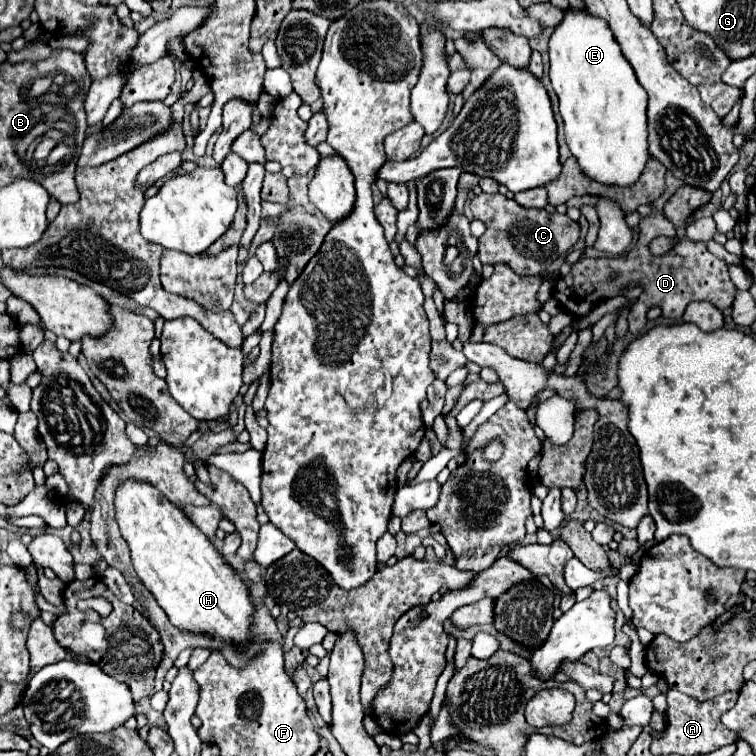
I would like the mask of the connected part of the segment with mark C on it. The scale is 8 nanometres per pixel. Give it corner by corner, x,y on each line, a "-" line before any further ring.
503,194
475,196
471,200
471,212
473,218
485,224
485,234
479,238
481,264
495,266
503,262
509,264
509,268
519,276
543,272
559,256
565,256
567,250
571,250
571,246
579,240
579,224
567,214
547,214
545,210
521,208
515,200
505,198

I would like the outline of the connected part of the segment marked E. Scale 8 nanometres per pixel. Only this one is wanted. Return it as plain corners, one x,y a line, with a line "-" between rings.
567,10
563,22
555,28
549,40
549,56
549,76
553,90
559,96
559,110
565,122
565,142
577,158
581,172
599,184
619,188
633,186
651,158
647,142
647,92
637,82
631,64
621,56
621,48
617,48
609,26
601,18
589,16
587,10

